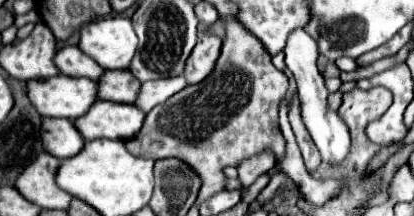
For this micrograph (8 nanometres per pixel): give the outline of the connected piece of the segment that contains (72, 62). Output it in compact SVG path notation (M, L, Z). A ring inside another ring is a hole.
M63 46L55 54L55 66L65 76L83 76L89 80L97 80L103 74L103 68L83 54L77 46Z

